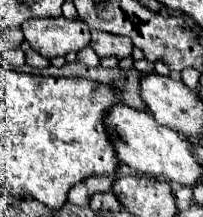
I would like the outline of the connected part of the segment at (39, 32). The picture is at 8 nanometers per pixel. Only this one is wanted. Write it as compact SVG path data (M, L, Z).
M30 18L22 24L26 42L44 58L66 56L90 44L90 28L84 22L60 18Z

